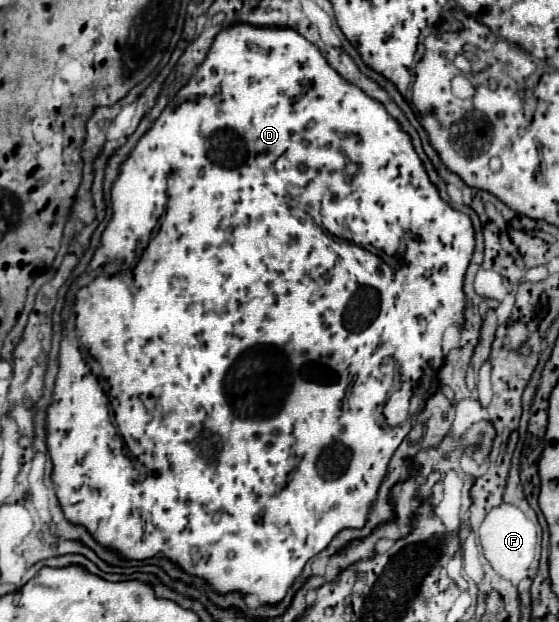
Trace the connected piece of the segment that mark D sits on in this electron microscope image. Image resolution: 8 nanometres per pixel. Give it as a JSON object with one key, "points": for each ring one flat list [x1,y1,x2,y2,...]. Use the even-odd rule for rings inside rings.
{"points":[[243,23,243,27,231,27,231,31,221,31,221,33,219,33,219,35,217,35,217,37,215,37,215,43,213,43,213,45,211,45,211,51,209,51,209,53,207,53,207,59,205,59,205,61,203,61,203,63,201,63,201,65,199,65,199,71,197,71,197,75,193,75,193,77,191,77,191,83,187,83,187,87,183,87,183,91,179,91,179,93,177,93,177,95,175,95,175,99,173,99,173,101,171,101,171,103,169,103,169,105,167,105,167,107,165,107,165,109,163,109,163,113,161,113,161,117,159,117,159,119,157,119,157,121,155,121,155,123,153,123,153,127,151,127,151,129,149,129,149,131,147,131,147,133,145,133,145,135,143,135,143,137,141,137,141,139,139,139,139,143,137,143,137,147,135,147,135,149,133,149,133,151,131,151,131,155,129,155,129,157,127,157,127,161,125,161,125,163,123,163,123,165,121,165,121,175,119,175,119,177,117,177,117,181,115,181,115,185,113,185,113,189,111,189,111,205,113,205,113,219,111,219,111,223,109,223,109,225,107,225,107,229,105,229,105,231,103,231,103,235,101,235,101,241,103,241,103,247,99,247,99,249,97,249,97,251,95,251,95,257,93,257,93,261,91,261,91,263,93,263,93,265,97,265,97,263,99,263,99,267,103,267,103,269,105,269,105,271,103,271,103,273,101,273,101,275,97,275,97,277,95,277,95,279,93,279,93,281,91,281,91,283,89,283,89,285,87,285,87,287,83,287,83,289,81,289,81,291,77,291,77,295,75,295,75,297,77,297,77,299,75,299,75,315,77,315,77,319,75,319,75,323,77,323,77,331,79,331,79,347,81,347,81,349,75,349,75,351,73,351,73,353,67,353,67,351,65,351,65,349,63,349,63,351,61,351,61,357,59,357,59,375,57,375,57,381,55,381,55,395,53,395,53,403,51,403,51,407,49,407,49,411,47,411,47,449,49,449,49,455,51,455,51,459,53,459,53,483,55,483,55,485,57,485,57,497,59,497,59,503,61,503,61,509,63,509,63,511,65,511,65,517,67,517,67,519,69,519,69,521,71,521,71,523,81,523,81,525,85,525,85,527,87,527,87,529,89,529,89,533,91,533,91,535,93,535,93,537,95,537,95,539,97,539,97,541,99,541,99,543,101,543,101,545,103,545,103,547,115,547,115,549,117,549,117,551,119,551,119,553,121,553,121,555,123,555,123,557,127,557,127,559,149,559,149,557,155,557,155,555,157,555,157,553,159,553,159,551,163,551,163,553,165,553,165,555,167,555,167,557,169,557,169,559,171,559,171,561,173,561,173,563,177,563,177,565,179,565,179,567,183,567,183,569,185,569,185,571,187,571,187,573,193,573,193,575,199,575,199,577,203,577,203,579,207,579,207,581,209,581,209,583,211,583,211,587,213,587,213,589,215,589,215,591,219,591,219,593,229,593,229,591,243,591,243,593,257,593,257,595,259,595,259,601,261,601,261,603,271,603,271,605,273,605,273,603,277,603,277,601,281,601,281,599,283,599,283,597,285,597,285,593,287,593,287,589,289,589,289,587,291,587,291,585,293,585,293,581,295,581,295,579,297,579,297,575,299,575,299,573,301,573,301,571,303,571,303,565,305,565,305,563,307,563,307,561,309,561,309,559,311,559,311,557,313,557,313,555,317,555,317,553,319,553,319,551,321,551,321,549,325,549,325,547,327,547,327,545,329,545,329,541,331,541,331,539,333,539,333,537,335,537,335,533,339,533,339,531,341,531,341,529,345,529,345,527,363,527,363,525,365,525,365,519,367,519,367,511,369,511,369,507,371,507,371,503,373,503,373,501,375,501,375,495,377,495,377,489,379,489,379,483,381,483,381,481,383,481,383,475,385,475,385,473,387,473,387,463,389,463,389,459,391,459,391,455,393,455,393,451,395,451,395,447,399,447,399,443,401,443,401,441,403,441,403,435,407,435,407,431,411,431,411,427,409,427,409,425,407,425,407,423,405,423,405,419,407,419,407,415,409,415,409,399,411,399,411,395,413,395,413,387,415,387,415,383,417,383,417,381,419,381,419,379,421,379,421,373,423,373,423,367,427,367,427,363,429,363,429,361,433,361,433,363,435,363,435,361,437,361,437,365,443,365,443,349,441,349,441,335,443,335,443,331,445,331,445,327,449,327,449,325,451,325,451,323,457,323,457,325,459,325,459,323,463,323,463,311,465,311,465,293,463,293,463,275,465,275,465,271,467,271,467,265,469,265,469,261,471,261,471,251,473,251,473,247,475,247,475,237,473,237,473,225,471,225,471,219,469,219,469,217,467,217,467,215,465,215,465,213,459,213,459,211,455,211,455,209,451,209,451,207,449,207,449,205,447,205,447,203,445,203,445,201,443,201,443,199,441,199,441,197,439,197,439,193,437,193,437,191,435,191,435,185,433,185,433,183,431,183,431,181,429,181,429,179,427,179,427,173,425,173,425,169,423,169,423,165,421,165,421,159,419,159,419,157,417,157,417,153,415,153,415,149,413,149,413,145,411,145,411,137,409,137,409,135,407,135,407,133,405,133,405,131,403,131,403,129,401,129,401,127,399,127,399,123,395,123,395,119,391,119,391,115,389,115,389,113,387,113,387,111,385,111,385,107,383,107,383,105,381,105,381,103,379,103,379,101,375,101,375,99,371,99,371,97,367,97,367,95,365,95,365,93,363,93,363,91,361,91,361,89,359,89,359,87,355,87,355,85,351,85,351,83,349,83,349,81,345,81,345,79,343,79,343,77,341,77,341,75,339,75,339,73,337,73,337,71,335,71,335,69,331,69,331,67,329,67,329,63,327,63,327,61,325,61,325,57,323,57,323,55,321,55,321,51,319,51,319,49,317,49,317,47,315,47,315,45,313,45,313,43,309,43,309,41,307,41,307,39,303,39,303,35,299,35,299,33,297,33,297,31,295,31,295,29,265,29,265,27,263,27,263,29,261,29,261,27,247,27,247,25,245,25,245,23],[303,139,305,139,305,141,309,141,309,147,305,147,305,145,303,145],[287,185,299,185,299,187,301,187,301,197,299,197,299,203,301,203,301,205,305,205,305,211,307,211,307,213,309,213,309,215,311,215,311,219,313,219,313,221,315,221,315,223,317,223,317,225,319,225,319,227,323,227,323,229,327,229,327,231,329,231,329,233,331,233,331,235,327,235,327,233,325,233,325,231,323,231,323,229,307,229,307,231,305,231,305,229,301,229,301,231,299,231,299,229,297,229,297,231,295,231,295,207,299,207,299,203,297,203,297,199,291,199,291,197,289,197,289,195,287,195,287,191,285,191,285,189,287,189],[385,185,387,185,387,187,389,187,389,185,391,185,391,191,393,191,393,193,385,193,385,189,383,189,383,193,381,193,381,189,379,189,379,187,385,187],[403,237,405,237,405,245,407,245,407,251,405,251,405,263,403,263,403,265,401,265,401,269,393,269,393,267,389,267,389,265,387,265,387,263,385,263,385,261,383,261,383,259,381,259,381,257,377,257,377,255,373,255,373,253,369,253,369,251,365,251,365,249,361,249,361,247,359,247,359,245,353,245,353,243,369,243,369,245,373,245,373,247,375,247,375,249,379,249,379,251,383,251,383,253,385,253,385,255,395,255,395,253,397,253,397,251,399,251,399,247,401,247,401,241,403,241],[265,263,273,263,273,267,275,267,275,275,271,275,271,277,269,277,269,275,263,275,263,277,261,277,261,269,263,269,263,267,265,267],[397,271,399,271,399,275,404,275,404,276,405,276,405,277,406,277,406,283,404,283,404,291,403,291,403,292,405,292,405,291,406,291,406,294,404,294,404,301,403,301,403,300,402,300,402,299,403,299,403,298,402,298,402,297,400,297,400,296,399,296,399,295,401,295,401,294,398,294,398,295,397,295,397,293,399,293,399,285,397,285,397,283,395,283,395,279,397,279],[277,275,279,275,279,277,289,277,289,279,287,279,287,281,291,281,291,277,293,277,293,291,291,291,291,287,287,287,287,283,283,283,283,281,281,281,281,279,275,279,275,277,277,277],[287,303,291,303,291,305,293,305,293,311,287,311],[87,353,89,353,89,357,93,357,93,359,95,359,95,361,97,361,97,363,99,363,99,365,101,365,101,373,103,373,103,377,105,377,105,379,107,379,107,383,109,383,109,393,107,393,107,395,105,395,105,391,103,391,103,387,101,387,101,383,99,383,99,375,95,375,95,373,93,373,93,369,91,369,91,359,87,359,87,357,85,357,85,355,87,355],[397,364,399,364,399,375,403,375,403,379,401,379,401,389,399,389,399,391,393,391,393,393,391,393,391,395,389,395,389,391,391,391,391,387,393,387,393,383,395,383,395,380,396,380,396,378,395,378,395,376,396,376,396,377,397,377],[348,390,349,390,349,401,351,401,351,407,349,407,349,411,347,411,347,413,343,413,343,415,341,415,341,417,339,417,339,411,341,411,341,399,344,399,344,397,345,397,345,396,346,396,346,394,347,394,347,392,348,392],[101,407,113,407,113,419,115,419,115,423,117,423,117,427,119,427,119,435,123,435,123,441,125,441,125,443,127,443,127,447,129,447,129,451,131,451,131,455,133,455,133,457,135,457,135,459,139,459,139,461,141,461,141,463,143,463,143,465,145,465,145,467,147,467,147,469,149,469,149,471,151,471,151,473,149,473,149,475,147,475,147,477,145,477,145,479,143,479,143,481,131,481,131,479,129,479,129,483,127,483,127,479,125,479,125,481,119,481,119,483,121,483,121,485,119,485,119,487,115,487,115,485,113,485,113,487,111,487,111,485,105,485,105,487,101,487,101,489,99,489,99,487,93,487,93,481,89,481,89,475,91,475,91,471,89,471,89,457,87,457,87,455,75,455,75,435,81,435,81,433,79,433,79,429,77,429,77,425,89,425,89,415,101,415],[273,417,275,417,275,421,277,421,277,419,279,419,279,421,283,421,283,435,275,435,275,431,271,431,271,427,267,427,267,423,271,423,271,421,273,421],[329,429,331,429,331,431,333,431,333,439,331,439,331,437,329,437,329,443,327,443,327,447,319,447,319,439,323,439,323,435,327,435,327,431,329,431]]}

